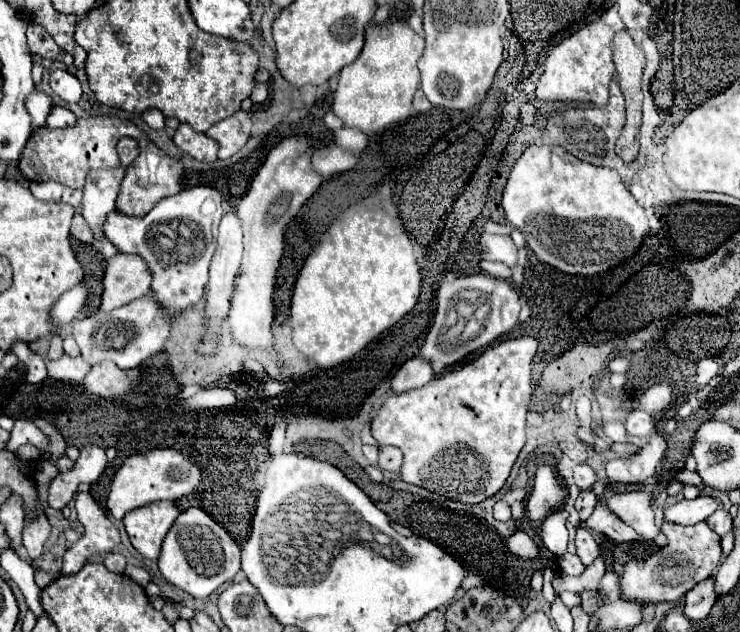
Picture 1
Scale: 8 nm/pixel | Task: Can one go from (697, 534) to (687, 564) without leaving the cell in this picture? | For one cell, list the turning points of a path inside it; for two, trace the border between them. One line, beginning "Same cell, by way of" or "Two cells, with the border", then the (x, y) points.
Same cell, by way of (692, 554)

